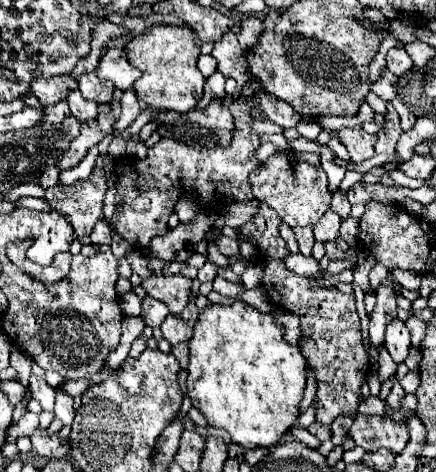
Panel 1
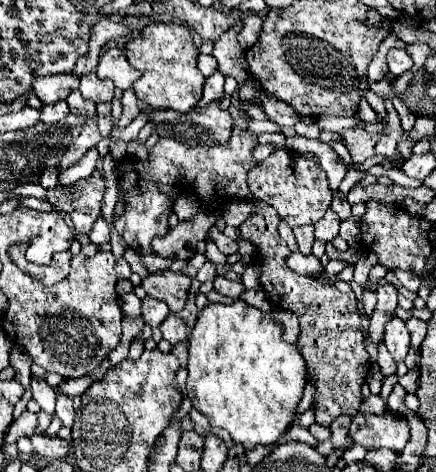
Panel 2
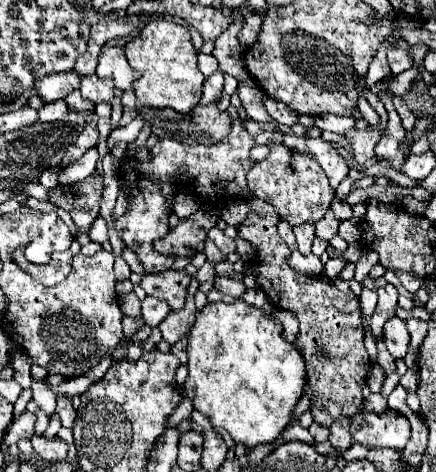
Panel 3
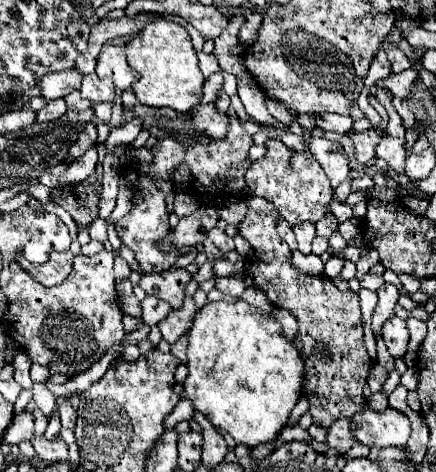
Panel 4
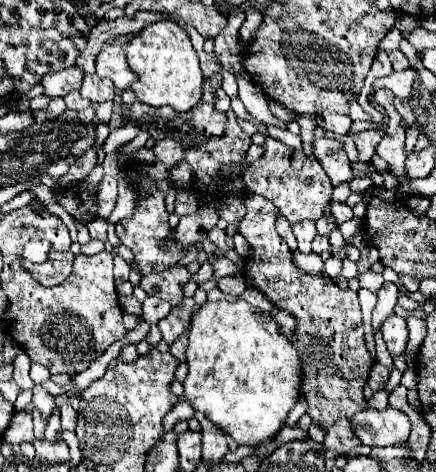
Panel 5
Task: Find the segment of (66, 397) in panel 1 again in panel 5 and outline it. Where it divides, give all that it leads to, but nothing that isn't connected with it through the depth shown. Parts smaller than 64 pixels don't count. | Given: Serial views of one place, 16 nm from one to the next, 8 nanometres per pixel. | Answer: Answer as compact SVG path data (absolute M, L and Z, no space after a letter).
M62 402L62 404L58 406L58 412L60 412L60 418L62 418L62 428L74 430L74 428L76 428L76 418L78 418L78 414L76 414L76 410L70 406L70 402Z

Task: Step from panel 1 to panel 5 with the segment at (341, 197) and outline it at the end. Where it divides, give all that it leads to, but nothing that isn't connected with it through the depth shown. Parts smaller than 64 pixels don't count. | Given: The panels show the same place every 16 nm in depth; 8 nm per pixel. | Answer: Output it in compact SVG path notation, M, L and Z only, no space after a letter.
M332 202L330 206L332 206L332 216L336 218L338 224L342 224L342 222L352 218L352 208L346 202Z

